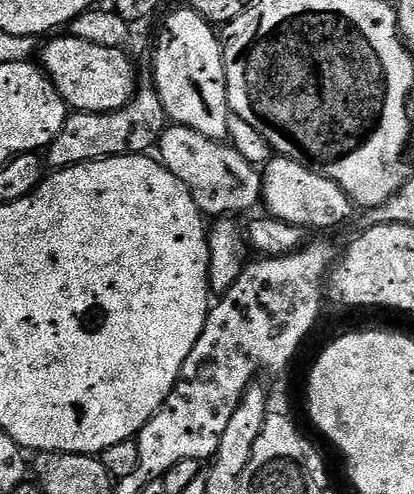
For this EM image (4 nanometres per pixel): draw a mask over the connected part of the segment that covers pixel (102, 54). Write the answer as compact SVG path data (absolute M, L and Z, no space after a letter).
M54 35L46 46L41 46L41 68L50 82L56 87L67 106L79 113L115 113L123 109L134 97L134 65L125 52L125 48L109 49L100 43L88 43L88 39L80 39L69 35Z

